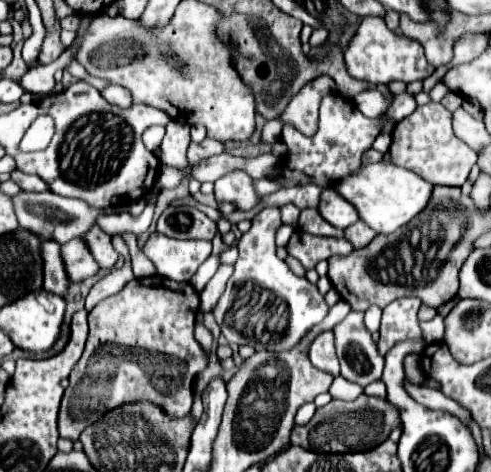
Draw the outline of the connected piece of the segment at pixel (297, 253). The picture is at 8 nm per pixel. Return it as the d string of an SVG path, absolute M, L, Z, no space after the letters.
M296 229L286 245L290 257L298 259L304 269L314 269L318 261L328 259L332 255L348 255L354 247L344 237L318 237Z

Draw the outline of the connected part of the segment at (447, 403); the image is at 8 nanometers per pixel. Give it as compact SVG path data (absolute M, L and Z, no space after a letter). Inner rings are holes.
M404 379L404 387L406 387L406 393L412 395L418 403L422 403L424 407L428 409L440 409L440 411L448 411L452 415L456 415L464 425L470 423L470 413L460 407L456 401L448 399L442 391L436 391L436 389L430 389L426 385L414 385L410 383L408 379Z

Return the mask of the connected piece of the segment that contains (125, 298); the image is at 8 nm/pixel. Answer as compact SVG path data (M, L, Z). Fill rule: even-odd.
M164 277L132 279L116 295L102 299L88 313L90 335L86 341L86 349L68 377L70 385L64 391L60 415L58 415L60 437L76 441L80 433L90 425L86 423L86 419L90 419L94 411L104 413L104 411L112 411L114 407L122 407L122 403L134 403L134 401L150 401L162 407L162 411L166 411L166 415L174 419L186 417L194 401L194 389L192 389L194 379L202 369L206 369L210 361L208 351L204 351L202 345L194 339L194 319L198 313L198 305L200 305L200 297L190 283L176 283ZM170 367L178 367L182 375L170 375Z

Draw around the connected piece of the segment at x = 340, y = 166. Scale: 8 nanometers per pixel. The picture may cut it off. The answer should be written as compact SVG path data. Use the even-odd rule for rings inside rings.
M338 93L326 95L320 103L320 127L318 127L316 135L306 137L290 125L282 129L280 139L288 145L288 155L286 155L286 161L282 163L282 169L280 169L280 175L276 181L284 189L302 187L302 185L310 185L310 183L320 185L320 187L334 185L342 177L346 177L362 167L360 159L362 159L364 151L368 151L372 147L374 139L378 137L378 133L382 131L382 125L386 121L398 123L404 117L408 117L410 113L414 113L414 109L416 109L414 95L402 93L402 95L394 97L394 103L390 105L390 109L386 111L384 117L368 119L360 113L360 109L354 105L354 101L348 101L346 97L342 97Z

